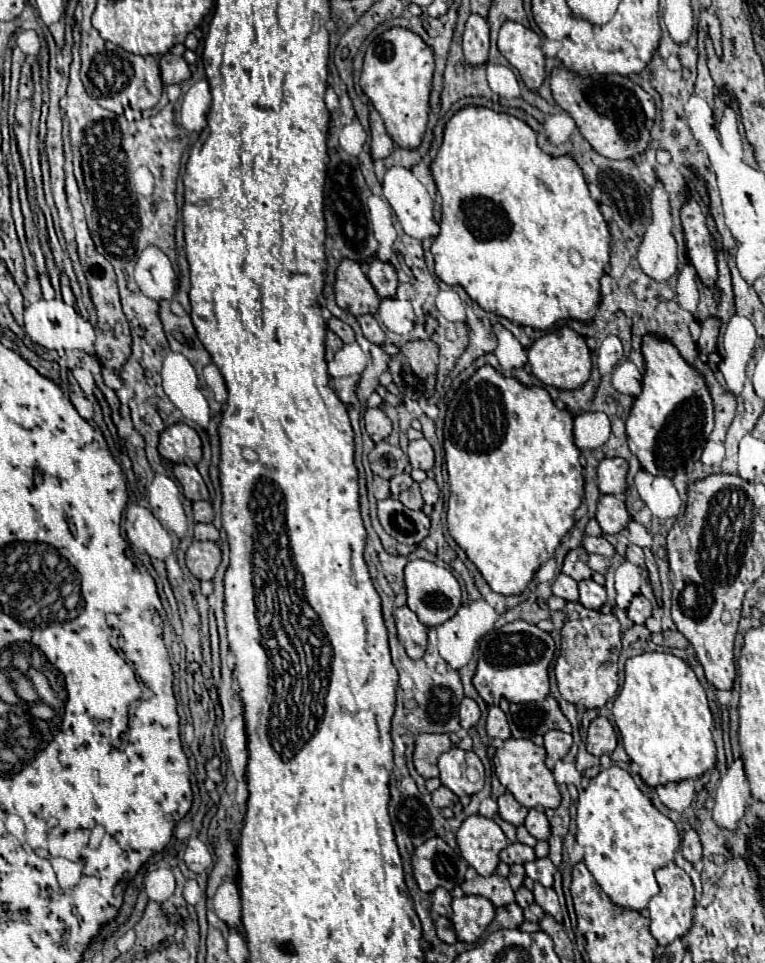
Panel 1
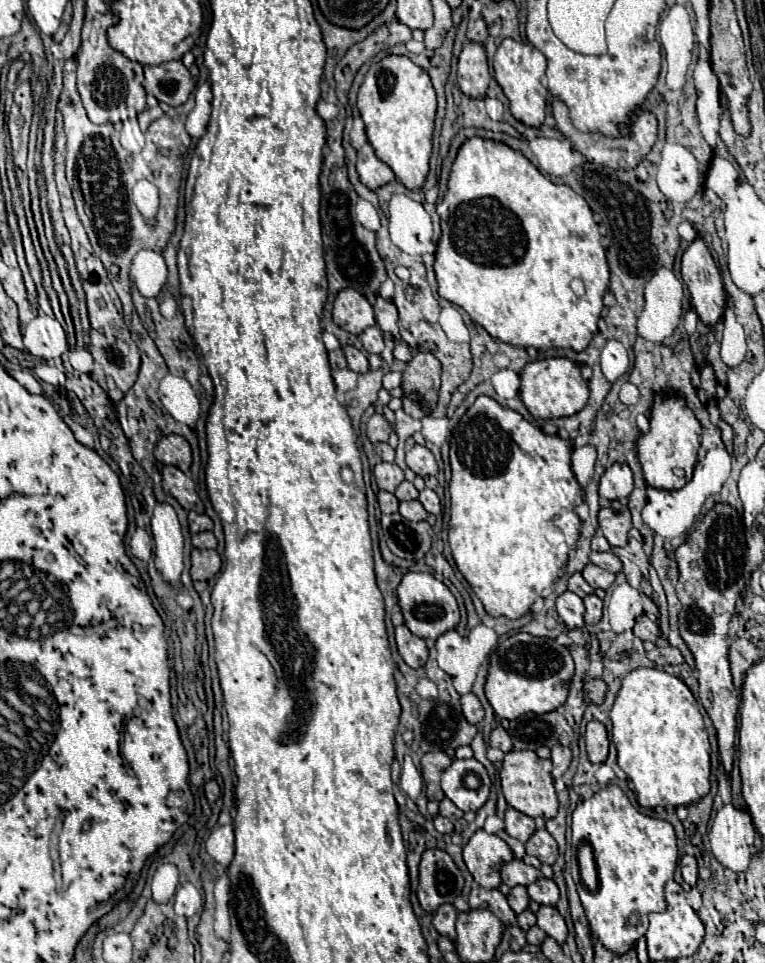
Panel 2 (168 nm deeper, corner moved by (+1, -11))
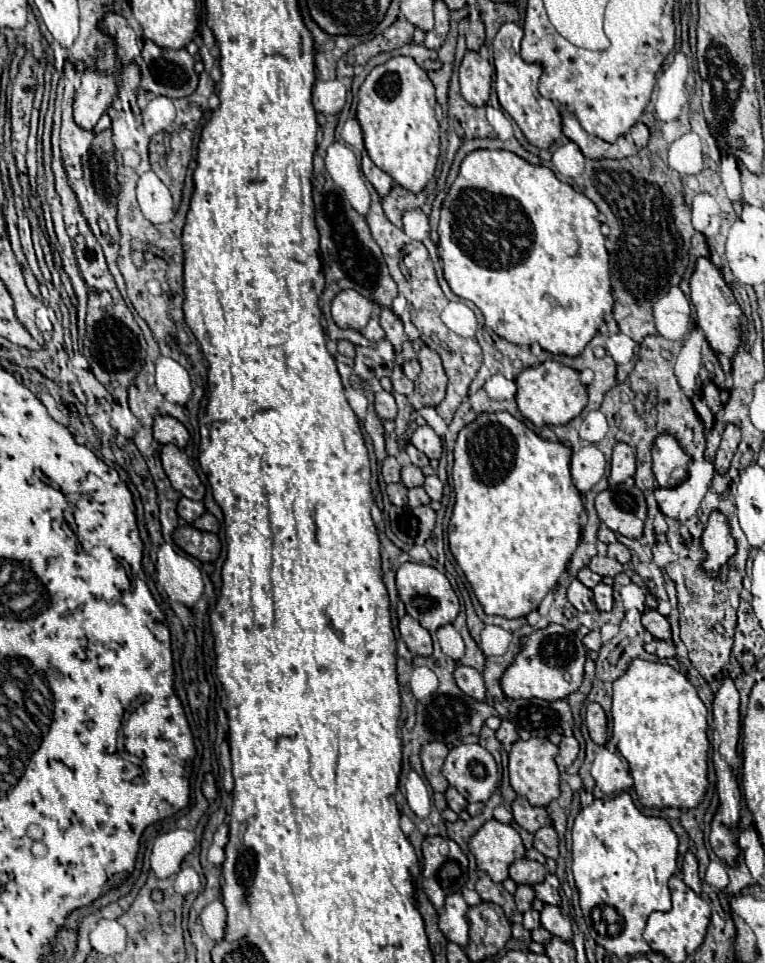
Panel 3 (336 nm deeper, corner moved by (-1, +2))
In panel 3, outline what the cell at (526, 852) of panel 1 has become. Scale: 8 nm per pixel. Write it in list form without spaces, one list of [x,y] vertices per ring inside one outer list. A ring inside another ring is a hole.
[[[518,859],[510,865],[510,877],[516,881],[516,883],[538,883],[542,881],[546,875],[546,869],[542,863],[538,861],[530,861],[530,859]]]

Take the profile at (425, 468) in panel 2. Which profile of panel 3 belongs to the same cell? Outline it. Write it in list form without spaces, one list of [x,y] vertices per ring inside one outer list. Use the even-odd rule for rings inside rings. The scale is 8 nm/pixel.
[[[424,425],[424,427],[418,427],[412,437],[410,437],[410,443],[422,451],[428,459],[440,459],[440,453],[442,453],[442,441],[440,437],[434,433],[432,427]]]

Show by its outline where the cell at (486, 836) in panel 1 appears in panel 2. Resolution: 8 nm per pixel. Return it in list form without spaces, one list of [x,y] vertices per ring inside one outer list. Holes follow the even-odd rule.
[[[478,830],[464,846],[464,862],[470,874],[488,890],[500,886],[500,864],[506,864],[512,858],[514,854],[510,846],[496,834],[488,834],[484,830]]]

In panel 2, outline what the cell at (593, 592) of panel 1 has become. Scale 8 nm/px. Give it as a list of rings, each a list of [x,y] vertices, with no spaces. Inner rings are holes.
[[[590,594],[584,598],[584,606],[586,606],[586,624],[596,624],[602,618],[602,600],[596,594]]]

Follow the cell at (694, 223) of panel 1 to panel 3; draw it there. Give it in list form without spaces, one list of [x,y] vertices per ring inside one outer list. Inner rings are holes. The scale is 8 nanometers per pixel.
[[[698,257],[696,269],[690,277],[690,291],[692,291],[690,301],[696,307],[696,319],[698,319],[696,323],[704,331],[710,347],[716,353],[724,353],[732,359],[734,353],[736,353],[736,347],[738,347],[738,335],[742,331],[742,327],[738,327],[738,319],[742,315],[742,309],[736,303],[734,293],[726,285],[722,273],[714,267],[714,263],[708,257]]]

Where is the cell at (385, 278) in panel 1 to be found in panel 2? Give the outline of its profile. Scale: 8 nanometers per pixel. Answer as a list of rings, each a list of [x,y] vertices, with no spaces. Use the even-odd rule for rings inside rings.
[[[376,298],[374,304],[374,314],[376,314],[376,324],[380,326],[380,330],[384,334],[390,334],[394,340],[400,340],[400,332],[398,332],[398,310],[392,302],[384,300],[384,298]]]

